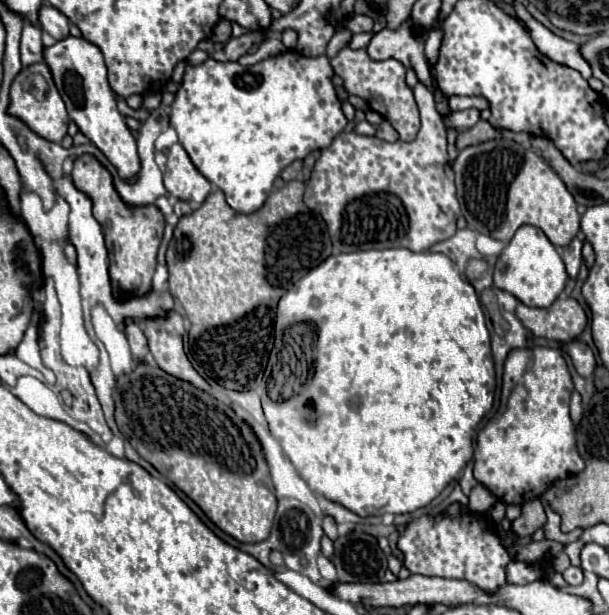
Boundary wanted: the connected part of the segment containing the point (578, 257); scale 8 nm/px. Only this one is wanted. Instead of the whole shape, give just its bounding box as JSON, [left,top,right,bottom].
[560,238,582,278]

